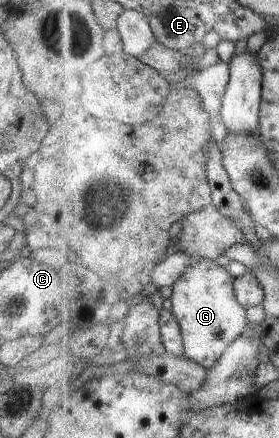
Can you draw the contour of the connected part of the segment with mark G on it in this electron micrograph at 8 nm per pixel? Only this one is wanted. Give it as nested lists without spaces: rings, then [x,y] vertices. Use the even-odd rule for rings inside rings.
[[[204,258],[202,261],[196,261],[186,271],[186,275],[174,285],[172,310],[180,321],[186,355],[208,370],[224,357],[230,345],[249,331],[247,309],[238,301],[235,283],[236,278],[225,265],[216,265],[214,261]]]

